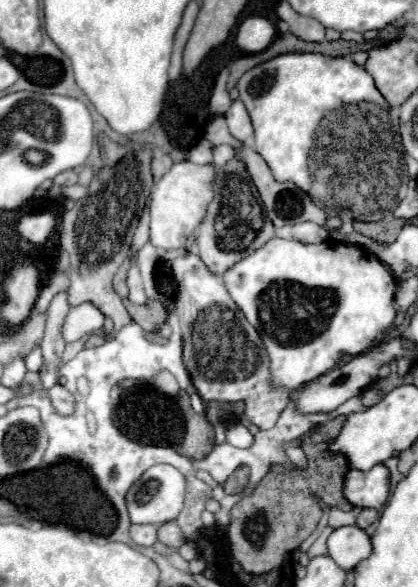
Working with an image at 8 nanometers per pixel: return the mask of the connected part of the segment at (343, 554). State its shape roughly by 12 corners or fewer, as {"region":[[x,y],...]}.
{"region":[[338,527],[328,537],[328,555],[352,571],[372,551],[360,527]]}

